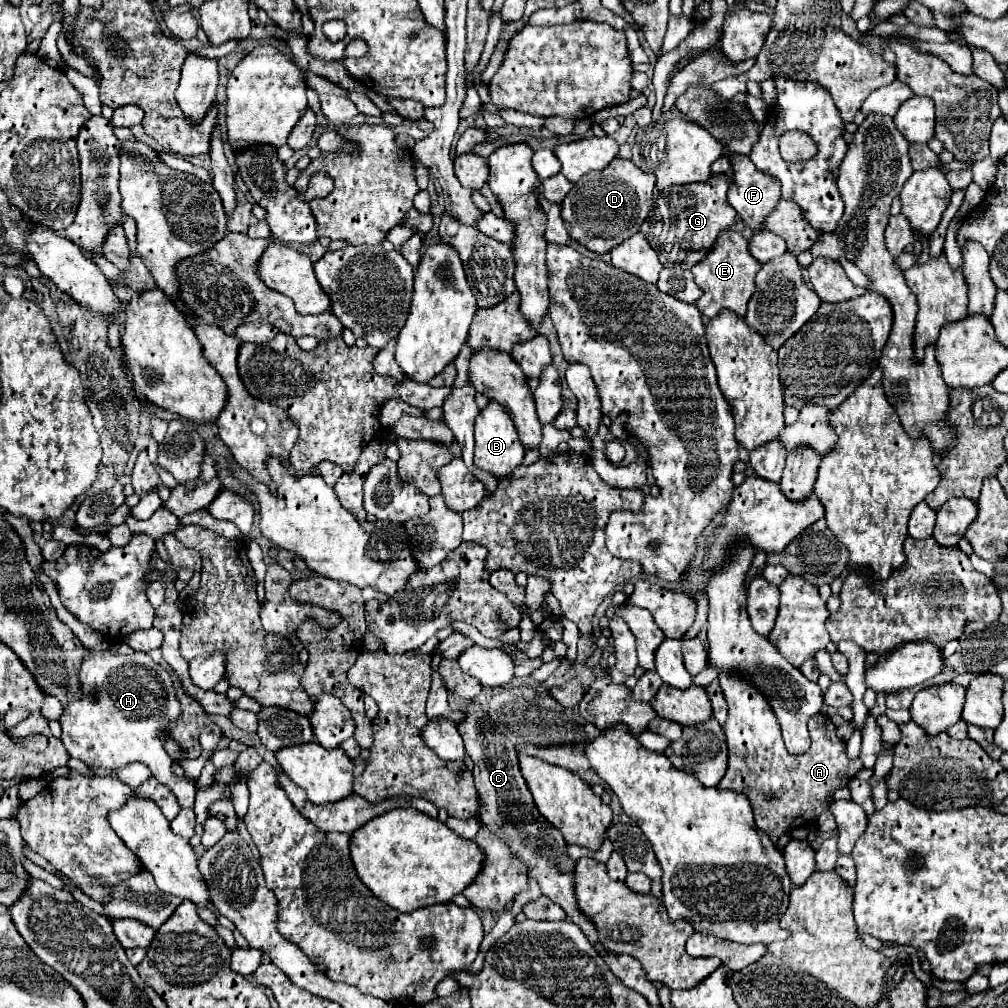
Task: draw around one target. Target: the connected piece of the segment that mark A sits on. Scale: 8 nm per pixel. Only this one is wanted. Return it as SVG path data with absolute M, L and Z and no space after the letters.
M720 671L718 679L728 701L728 719L722 727L728 743L728 771L718 783L718 789L744 793L750 799L756 827L774 843L782 833L814 825L818 815L832 805L834 791L848 785L862 769L862 761L848 759L846 745L836 735L836 726L822 713L814 715L808 723L812 739L810 751L802 755L788 753L778 719L766 697L738 673Z

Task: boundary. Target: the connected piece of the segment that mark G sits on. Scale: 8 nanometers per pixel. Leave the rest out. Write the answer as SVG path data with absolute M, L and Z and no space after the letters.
M712 175L706 183L688 183L656 191L652 211L648 213L648 219L642 223L640 231L648 239L650 247L660 255L662 263L680 263L688 253L696 251L706 255L714 247L720 231L734 225L736 211L732 211L730 203L726 201L730 181L732 179L726 175Z

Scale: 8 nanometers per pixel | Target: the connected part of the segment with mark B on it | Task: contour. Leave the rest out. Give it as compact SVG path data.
M490 401L490 405L486 409L480 411L480 415L476 417L476 451L474 451L474 465L482 471L492 473L494 477L502 479L502 477L512 477L514 469L522 463L524 459L524 445L520 443L520 437L516 433L516 427L510 419L510 415L506 413L506 409L500 403Z

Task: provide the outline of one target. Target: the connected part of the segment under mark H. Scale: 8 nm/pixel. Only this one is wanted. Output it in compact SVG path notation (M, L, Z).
M90 651L80 667L80 683L82 695L68 703L60 719L60 739L68 755L102 769L120 769L140 761L160 783L172 789L182 807L192 809L196 789L190 781L172 773L172 759L158 737L162 731L170 731L180 715L180 701L176 699L170 673L146 653L112 655L110 651Z

